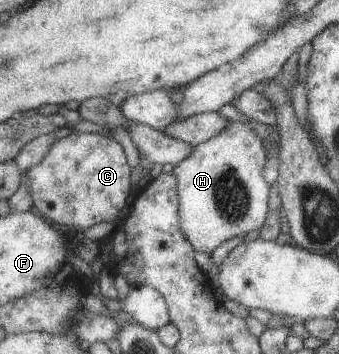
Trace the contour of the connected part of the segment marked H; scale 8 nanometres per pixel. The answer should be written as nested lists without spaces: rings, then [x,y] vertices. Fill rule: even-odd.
[[[231,120],[217,135],[194,146],[189,157],[174,165],[174,174],[178,179],[180,201],[180,226],[186,240],[196,249],[208,256],[221,245],[221,242],[235,236],[247,235],[250,231],[261,229],[269,213],[269,185],[263,179],[262,169],[267,162],[266,149],[261,138],[251,128],[253,123]]]

